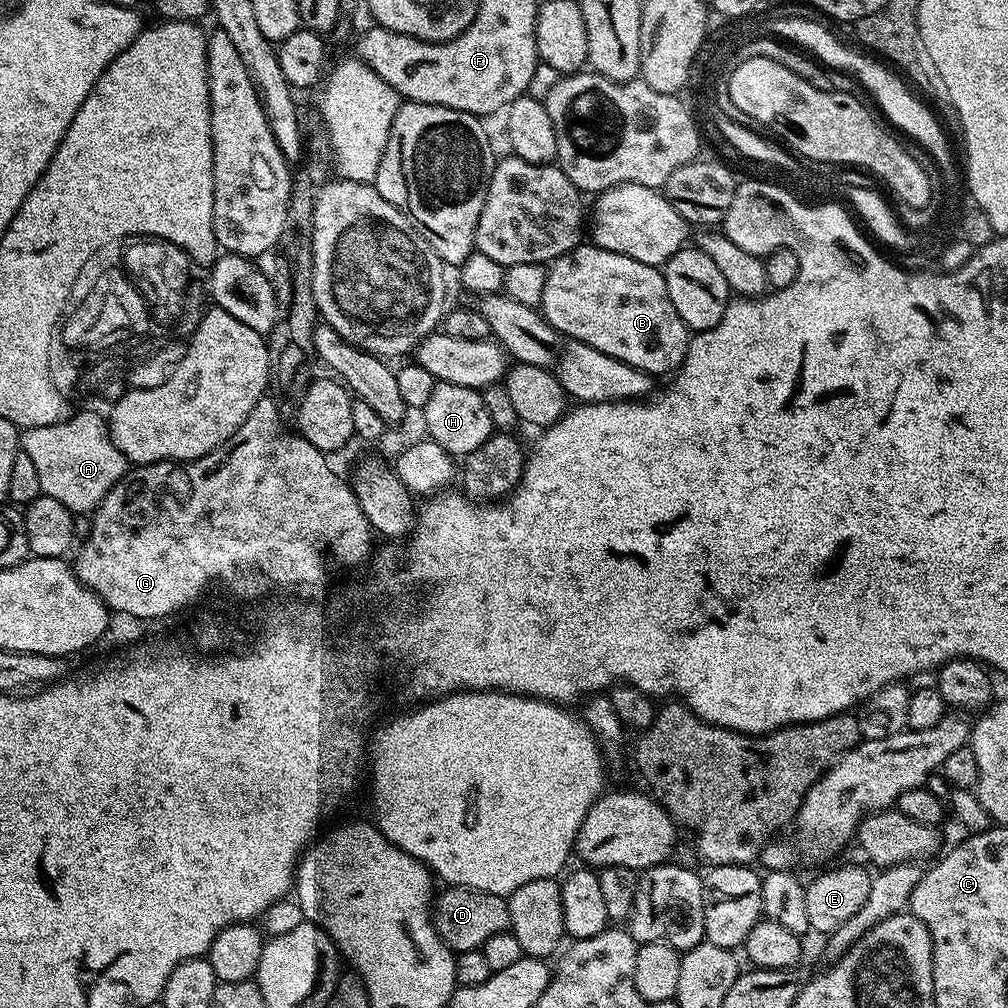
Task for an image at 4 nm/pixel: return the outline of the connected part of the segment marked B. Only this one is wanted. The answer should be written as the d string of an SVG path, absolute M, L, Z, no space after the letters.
M591 242L579 243L547 265L546 290L542 290L540 303L542 315L561 337L594 346L594 350L602 350L602 354L610 354L610 358L618 358L649 374L675 373L684 363L690 329L678 318L670 294L666 294L663 271L651 268L644 260L635 260L634 256L611 252Z

